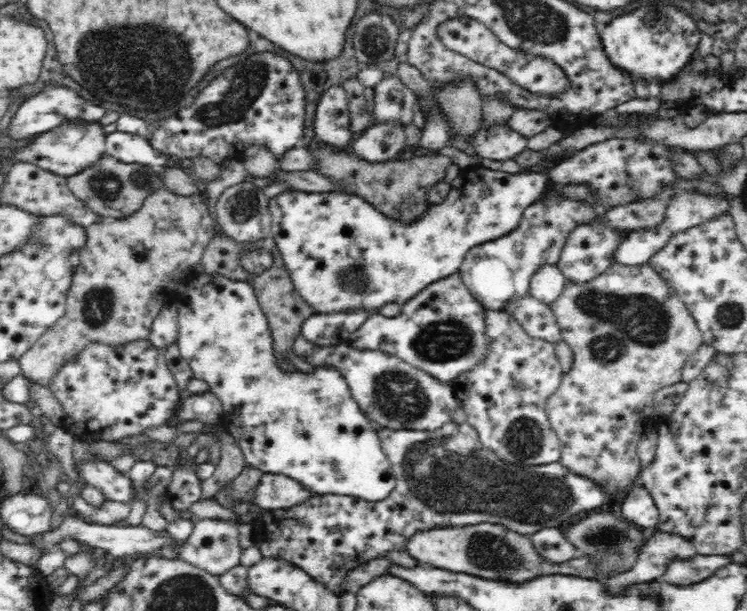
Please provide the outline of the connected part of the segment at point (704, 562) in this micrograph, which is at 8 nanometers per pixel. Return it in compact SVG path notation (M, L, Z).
M697 555L688 561L672 562L667 572L658 582L669 582L676 585L689 585L702 582L712 577L720 568L724 569L731 564L728 555Z

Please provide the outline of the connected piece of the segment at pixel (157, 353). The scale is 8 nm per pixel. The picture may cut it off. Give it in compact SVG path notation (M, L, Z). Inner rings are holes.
M148 339L132 342L132 346L124 346L124 350L104 350L104 346L92 346L84 358L64 362L64 374L60 374L60 378L52 378L52 386L48 386L48 389L64 407L63 419L58 425L83 442L88 438L116 442L143 433L152 426L175 424L171 418L175 415L183 394L168 368L163 350L156 348Z

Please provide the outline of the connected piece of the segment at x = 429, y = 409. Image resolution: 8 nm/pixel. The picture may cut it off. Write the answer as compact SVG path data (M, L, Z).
M347 344L316 346L316 350L310 356L306 356L306 360L315 367L331 366L338 370L348 383L349 392L352 393L362 412L370 420L378 422L380 426L408 426L408 430L436 430L447 422L451 422L452 413L461 406L454 394L454 389L448 386L449 383L436 382L435 378L423 370L418 370L396 355L390 355L381 350L357 349Z

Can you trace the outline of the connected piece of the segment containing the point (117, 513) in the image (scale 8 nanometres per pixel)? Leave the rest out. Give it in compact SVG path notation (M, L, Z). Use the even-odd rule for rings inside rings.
M74 496L74 510L78 516L90 518L92 523L101 525L113 525L116 522L124 520L129 516L131 506L129 503L120 503L106 499L104 503L94 507L89 505L81 496Z

